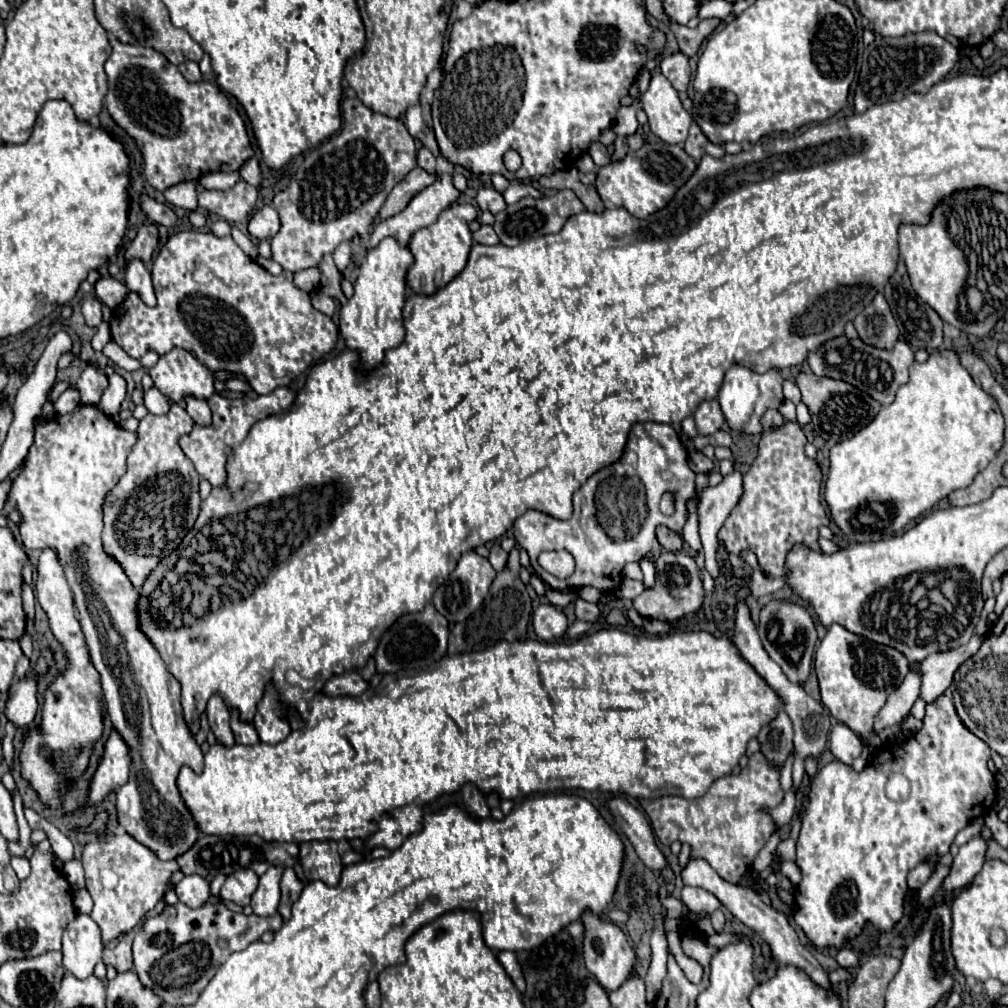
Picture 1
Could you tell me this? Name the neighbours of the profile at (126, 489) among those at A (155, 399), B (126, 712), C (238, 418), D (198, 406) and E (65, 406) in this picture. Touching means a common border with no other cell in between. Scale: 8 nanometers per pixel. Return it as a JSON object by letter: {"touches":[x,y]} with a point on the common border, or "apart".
{"A":{"touches":[161,414]},"B":{"touches":[102,518]},"C":{"touches":[185,454]},"D":{"touches":[188,413]},"E":"apart"}

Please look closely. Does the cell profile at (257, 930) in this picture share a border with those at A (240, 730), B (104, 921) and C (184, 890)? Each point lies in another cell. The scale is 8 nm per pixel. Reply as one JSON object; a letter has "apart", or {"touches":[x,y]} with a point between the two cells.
{"A":"apart","B":{"touches":[142,921]},"C":{"touches":[189,906]}}

